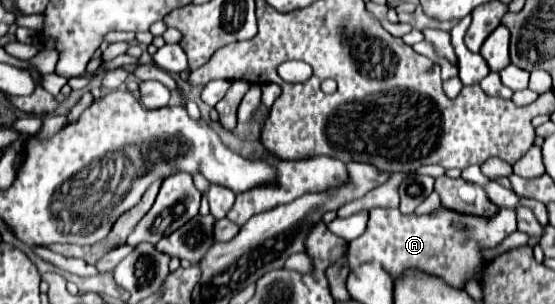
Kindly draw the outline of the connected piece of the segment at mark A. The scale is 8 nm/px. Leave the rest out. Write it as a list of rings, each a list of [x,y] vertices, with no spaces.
[[[373,208],[369,212],[365,232],[357,240],[349,242],[349,266],[357,268],[363,262],[377,260],[393,278],[401,276],[405,268],[419,268],[427,274],[443,278],[453,288],[463,288],[467,278],[481,280],[483,266],[487,264],[481,260],[481,250],[497,246],[515,230],[517,214],[507,208],[499,210],[493,218],[465,216],[445,208],[431,216],[405,216],[395,208]]]

